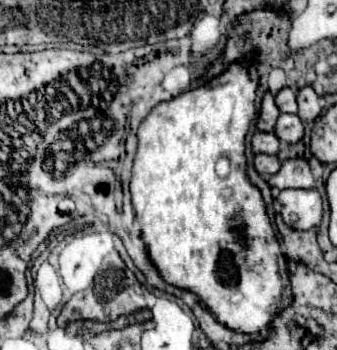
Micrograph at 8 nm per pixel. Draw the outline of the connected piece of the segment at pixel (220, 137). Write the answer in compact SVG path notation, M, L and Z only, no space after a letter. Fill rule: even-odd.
M255 52L233 62L205 86L159 102L137 130L139 146L131 178L131 196L141 224L141 238L161 278L173 286L195 292L221 324L247 334L269 328L271 318L287 304L283 296L285 282L277 266L281 248L271 228L261 192L249 180L245 166L245 136L255 118L255 96L259 88L259 78L251 76L253 56ZM219 156L227 156L231 164L231 172L225 178L215 172Z

